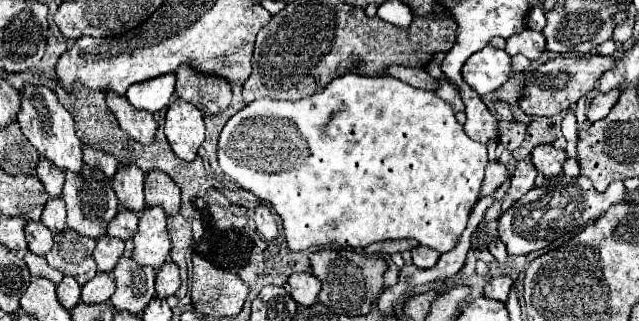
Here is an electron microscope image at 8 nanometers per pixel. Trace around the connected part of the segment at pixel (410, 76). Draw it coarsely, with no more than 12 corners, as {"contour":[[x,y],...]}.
{"contour":[[393,65],[387,75],[413,87],[437,89],[439,81],[425,69]]}

